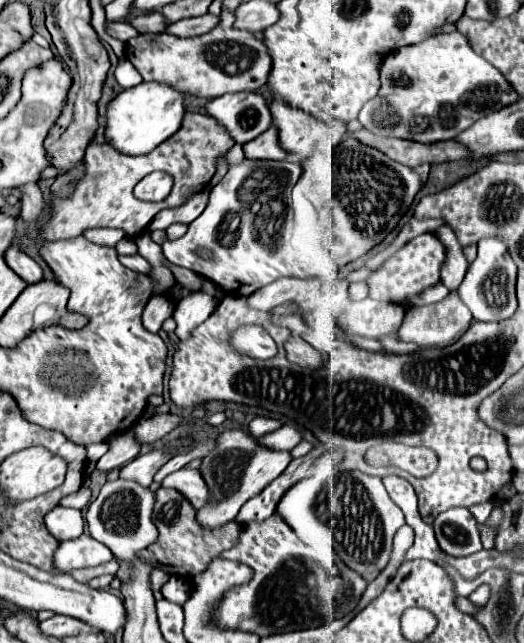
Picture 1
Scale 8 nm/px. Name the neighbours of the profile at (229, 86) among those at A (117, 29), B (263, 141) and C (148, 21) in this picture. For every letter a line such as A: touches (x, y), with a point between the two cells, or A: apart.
A: touches (133, 37)
B: apart
C: touches (153, 32)

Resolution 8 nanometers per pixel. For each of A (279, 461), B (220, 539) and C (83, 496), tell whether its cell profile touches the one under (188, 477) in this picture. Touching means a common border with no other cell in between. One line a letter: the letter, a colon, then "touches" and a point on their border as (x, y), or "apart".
A: touches (206, 487)
B: touches (182, 495)
C: apart

